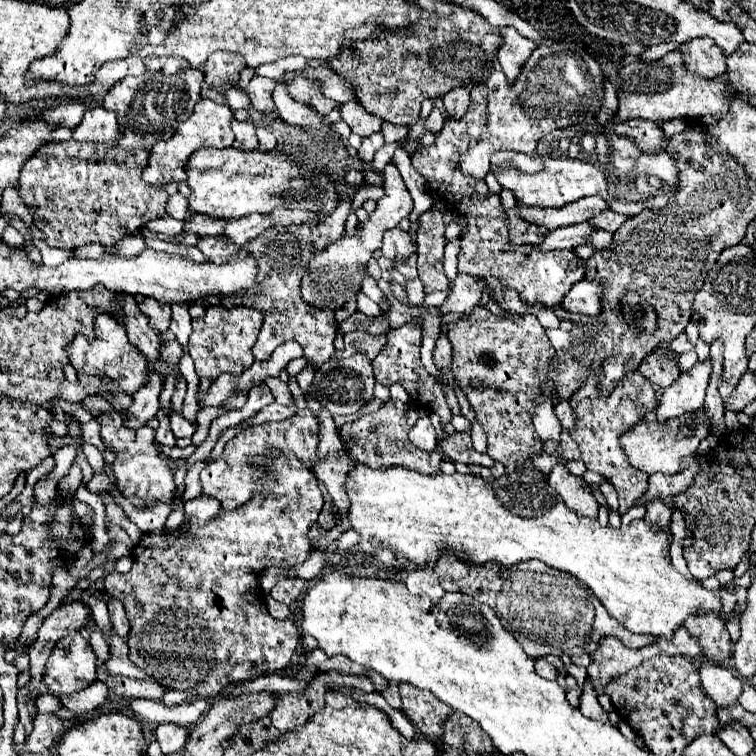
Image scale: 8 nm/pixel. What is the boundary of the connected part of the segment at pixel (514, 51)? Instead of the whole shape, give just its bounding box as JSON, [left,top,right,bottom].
[497,27,537,81]

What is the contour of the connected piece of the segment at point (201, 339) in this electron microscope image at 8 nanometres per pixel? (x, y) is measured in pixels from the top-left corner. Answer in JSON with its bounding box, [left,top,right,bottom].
[189,307,263,395]

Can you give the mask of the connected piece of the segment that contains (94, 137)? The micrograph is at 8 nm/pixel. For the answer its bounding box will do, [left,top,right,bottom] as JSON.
[73,107,119,143]

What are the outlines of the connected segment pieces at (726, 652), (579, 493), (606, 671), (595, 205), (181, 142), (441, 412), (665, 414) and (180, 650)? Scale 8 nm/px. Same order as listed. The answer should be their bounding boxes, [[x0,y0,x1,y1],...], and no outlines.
[[685,615,733,667],[547,465,597,517],[587,637,637,687],[521,195,609,229],[143,101,235,183],[373,323,453,425],[657,361,711,419],[104,455,323,699]]

